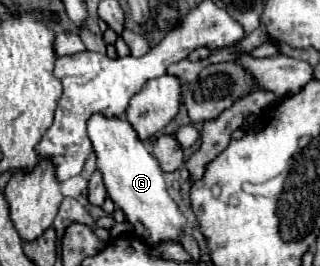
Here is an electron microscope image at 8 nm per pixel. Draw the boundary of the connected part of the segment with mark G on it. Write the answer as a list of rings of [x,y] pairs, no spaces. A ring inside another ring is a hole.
[[[95,114],[87,122],[87,132],[93,142],[93,150],[97,154],[97,166],[99,172],[103,174],[109,198],[125,212],[125,218],[129,220],[133,229],[135,230],[137,222],[142,224],[145,236],[151,244],[159,244],[165,240],[179,242],[187,220],[179,210],[179,206],[169,196],[157,160],[147,150],[147,146],[137,138],[131,124],[123,118],[105,118],[101,114]]]

